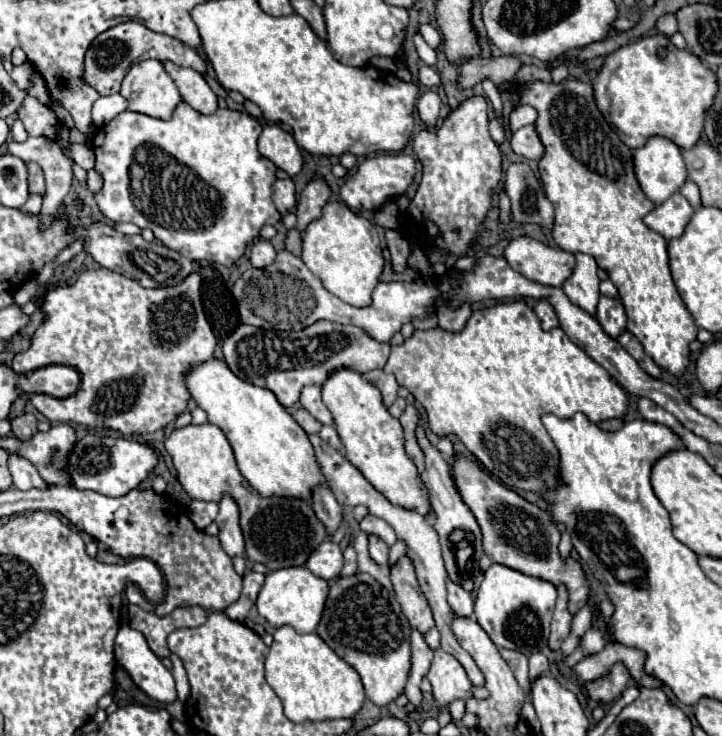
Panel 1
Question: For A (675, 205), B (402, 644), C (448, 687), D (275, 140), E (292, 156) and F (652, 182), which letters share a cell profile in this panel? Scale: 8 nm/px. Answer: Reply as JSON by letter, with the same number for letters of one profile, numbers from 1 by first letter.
{"A":1,"B":2,"C":3,"D":4,"E":4,"F":5}

